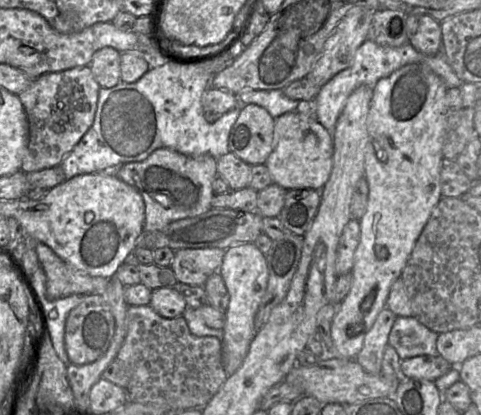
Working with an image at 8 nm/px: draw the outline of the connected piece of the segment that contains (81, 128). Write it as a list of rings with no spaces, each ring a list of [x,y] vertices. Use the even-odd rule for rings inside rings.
[[[83,66],[45,73],[18,94],[29,125],[28,146],[21,171],[29,173],[61,164],[93,124],[99,88],[91,68]]]

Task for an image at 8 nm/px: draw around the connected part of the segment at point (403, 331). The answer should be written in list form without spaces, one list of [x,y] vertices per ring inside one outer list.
[[[398,316],[390,331],[388,343],[395,348],[401,360],[421,355],[437,356],[438,335],[414,316]]]

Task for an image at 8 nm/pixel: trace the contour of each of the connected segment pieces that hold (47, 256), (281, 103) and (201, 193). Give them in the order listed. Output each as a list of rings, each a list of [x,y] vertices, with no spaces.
[[[42,242],[36,243],[35,250],[47,277],[46,291],[49,299],[104,292],[108,279],[90,276],[75,268]]]
[[[244,88],[235,94],[240,103],[259,105],[266,109],[274,119],[301,108],[300,102],[288,98],[283,90],[254,90],[252,88]]]
[[[158,148],[145,160],[123,164],[113,173],[135,187],[143,197],[144,232],[161,230],[173,221],[195,217],[212,208],[212,186],[218,172],[217,159],[209,154],[191,156],[168,148]]]

